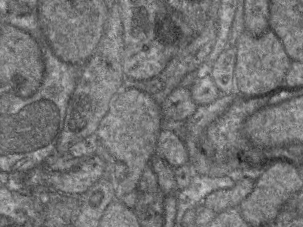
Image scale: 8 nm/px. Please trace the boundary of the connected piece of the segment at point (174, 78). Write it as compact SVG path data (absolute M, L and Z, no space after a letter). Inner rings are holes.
M217 19L216 22L208 23L201 33L192 38L158 76L146 81L127 82L127 84L148 93L160 105L174 89L180 86L187 74L202 68L215 42L216 34Z

